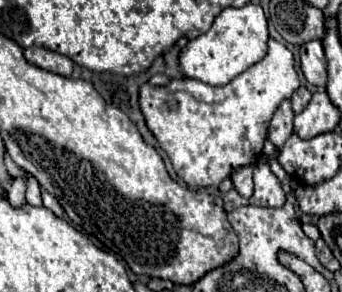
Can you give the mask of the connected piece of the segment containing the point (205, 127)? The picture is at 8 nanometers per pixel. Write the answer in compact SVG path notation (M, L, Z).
M270 39L266 57L254 63L244 73L240 73L238 77L234 77L228 85L212 87L198 79L188 79L188 77L180 81L178 79L170 81L168 87L152 87L146 83L140 89L140 109L146 117L146 125L158 139L160 147L172 159L176 173L192 187L218 187L220 181L228 177L234 169L258 161L276 107L284 99L290 99L298 87L300 87L300 79L294 69L292 53L282 43Z

